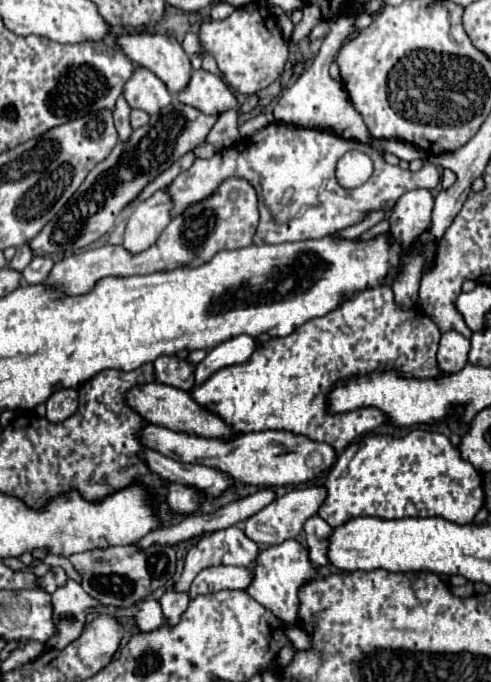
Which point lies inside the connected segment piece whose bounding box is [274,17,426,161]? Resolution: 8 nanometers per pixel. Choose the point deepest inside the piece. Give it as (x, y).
(315, 101)

